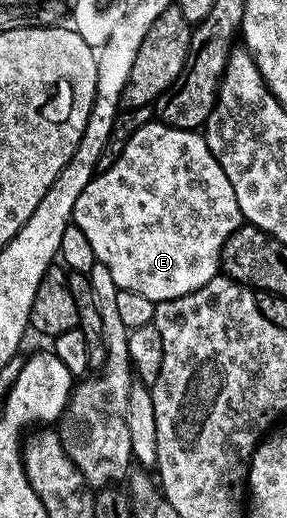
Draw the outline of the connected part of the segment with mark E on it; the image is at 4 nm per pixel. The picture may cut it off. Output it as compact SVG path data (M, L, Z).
M154 120L143 128L139 128L139 132L135 132L135 136L131 136L131 140L127 140L119 160L115 160L115 164L111 164L111 168L94 174L93 179L87 184L87 188L83 188L83 192L79 192L79 200L75 200L72 223L78 226L84 236L87 236L96 261L102 262L107 268L107 272L111 272L111 280L115 280L118 290L139 292L139 296L147 296L147 300L156 304L175 300L179 296L187 296L199 288L203 288L203 284L218 277L223 244L227 244L227 240L241 227L243 219L239 212L239 200L235 200L235 188L231 188L231 180L227 180L227 172L223 172L223 168L219 164L219 160L215 160L211 148L207 148L204 133L171 128Z

